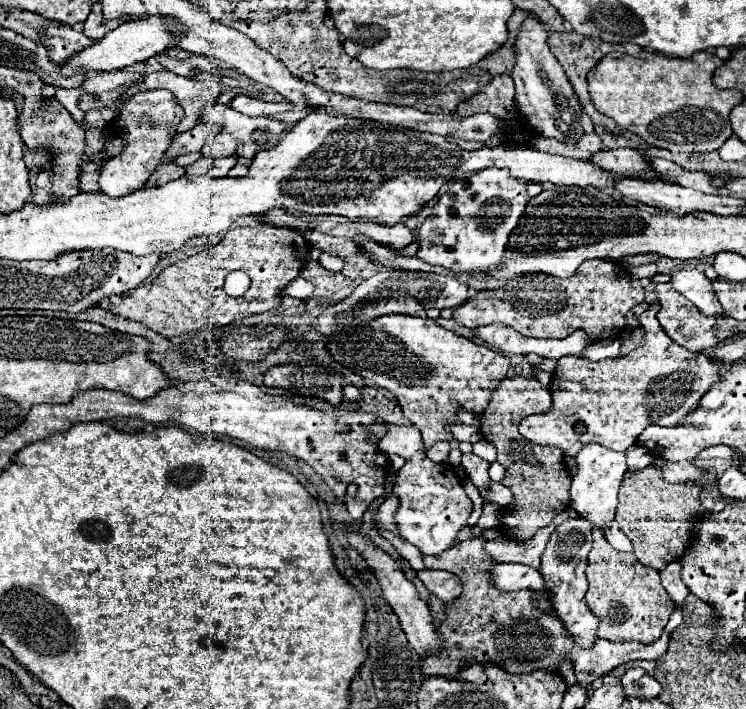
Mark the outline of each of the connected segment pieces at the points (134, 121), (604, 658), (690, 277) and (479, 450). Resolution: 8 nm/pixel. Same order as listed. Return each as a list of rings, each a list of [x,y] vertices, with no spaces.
[[[153,89],[153,91],[141,91],[133,95],[121,109],[121,113],[111,123],[113,131],[117,131],[125,141],[125,149],[121,155],[111,157],[101,167],[99,177],[99,189],[109,197],[127,195],[137,187],[143,187],[147,177],[155,171],[157,163],[161,161],[163,153],[171,145],[171,139],[175,135],[175,127],[183,119],[183,109],[175,101],[175,97],[165,89]]]
[[[471,537],[451,551],[445,551],[439,557],[425,557],[425,567],[445,569],[455,573],[463,583],[463,593],[451,605],[447,605],[447,619],[439,627],[445,647],[443,655],[423,661],[423,675],[443,675],[455,677],[461,669],[477,663],[493,663],[505,669],[511,675],[533,673],[539,669],[557,671],[565,657],[571,661],[577,681],[591,683],[597,677],[607,675],[611,669],[629,663],[629,661],[657,661],[667,651],[669,635],[663,633],[651,645],[643,643],[611,643],[607,639],[595,639],[591,647],[577,645],[575,639],[567,633],[563,621],[555,613],[545,613],[537,607],[539,591],[519,589],[519,591],[501,591],[491,581],[491,567],[497,565],[493,557],[485,551],[485,537]]]
[[[683,269],[673,273],[671,279],[673,287],[685,295],[703,315],[707,317],[717,317],[723,315],[723,307],[715,295],[711,279],[707,279],[701,271],[697,269]]]
[[[481,439],[481,441],[477,441],[473,445],[473,453],[479,455],[479,457],[483,457],[485,461],[491,461],[491,463],[495,461],[495,447],[489,441],[485,441],[485,439]]]

